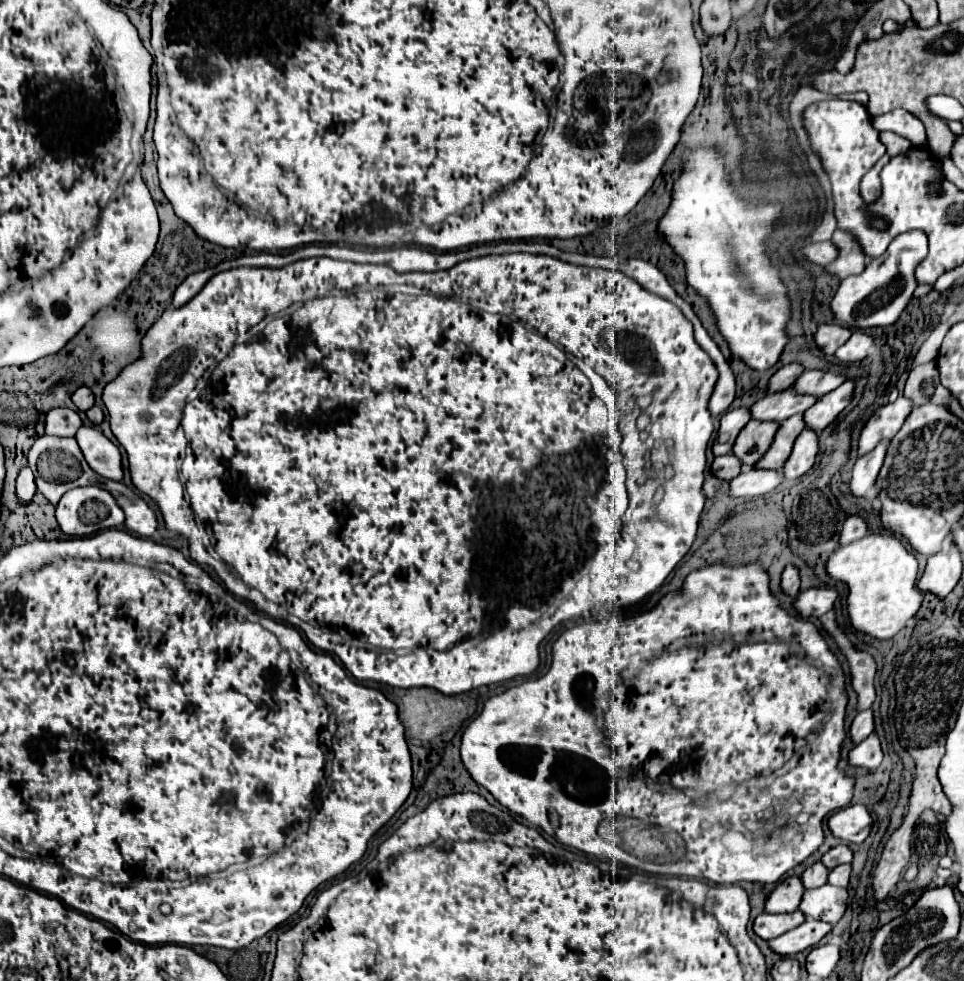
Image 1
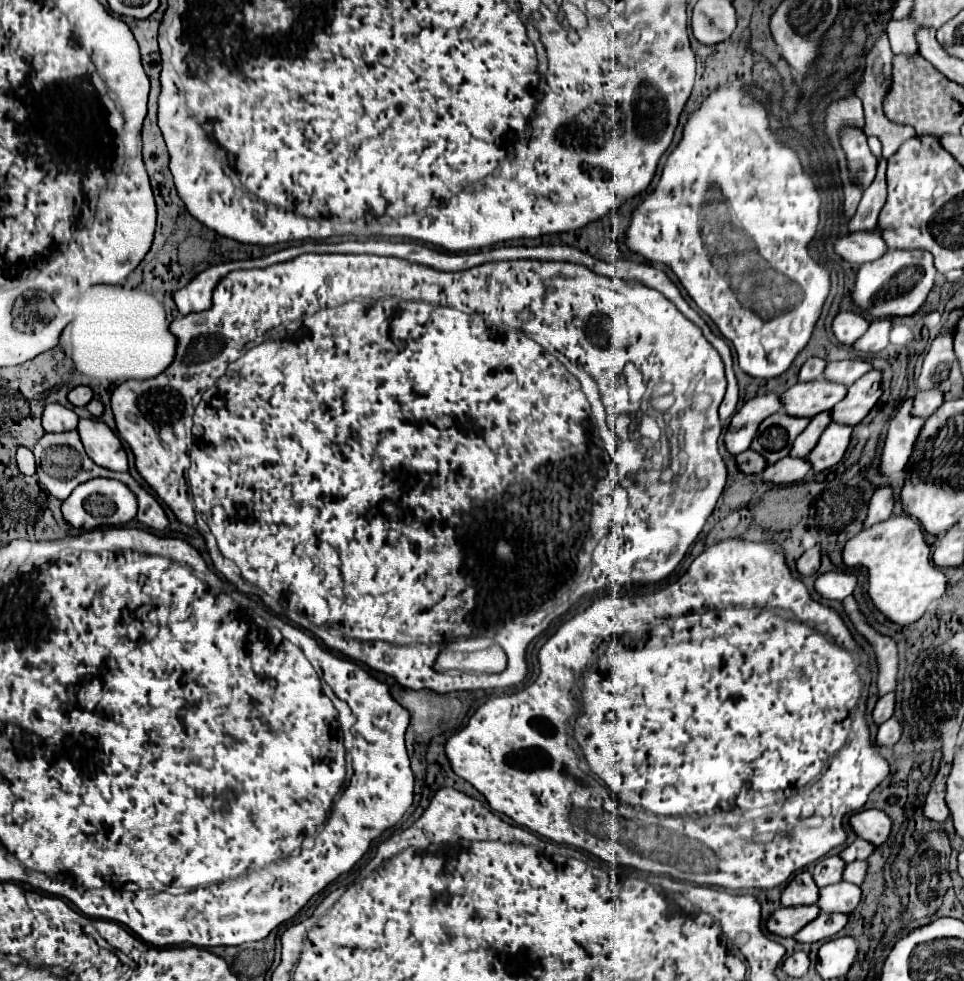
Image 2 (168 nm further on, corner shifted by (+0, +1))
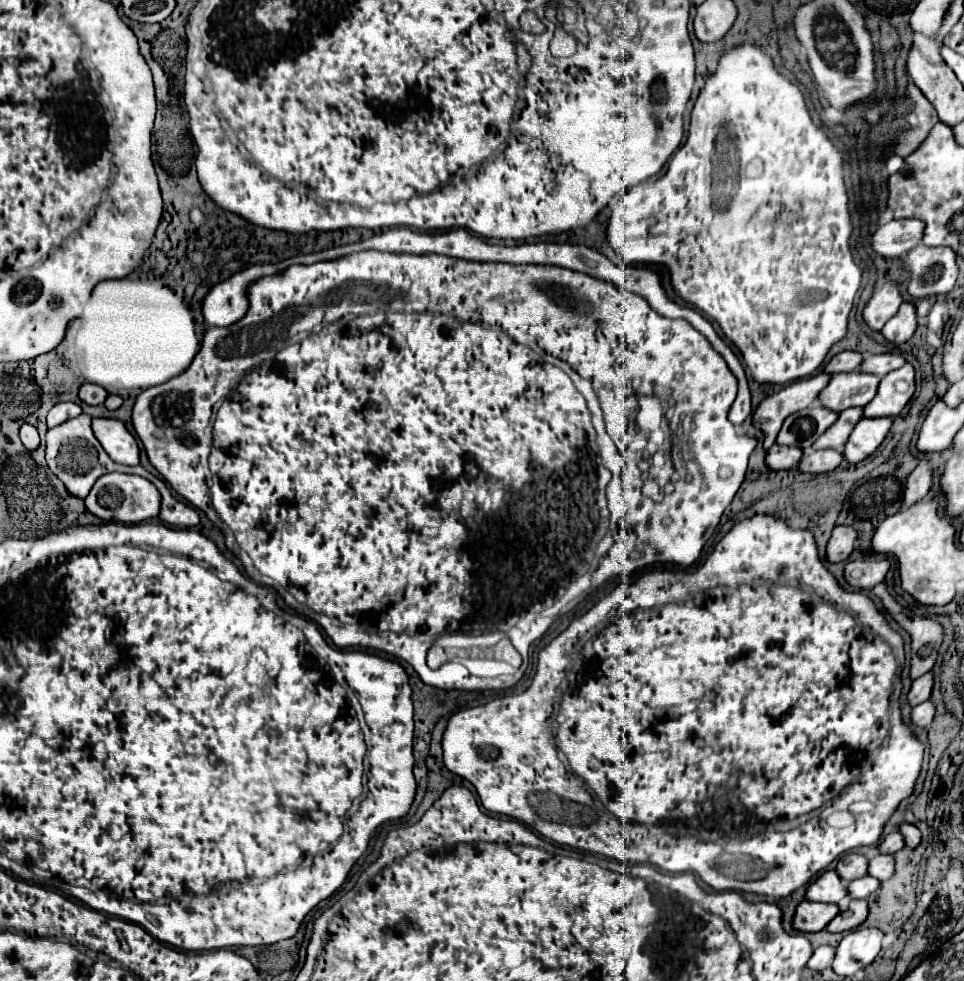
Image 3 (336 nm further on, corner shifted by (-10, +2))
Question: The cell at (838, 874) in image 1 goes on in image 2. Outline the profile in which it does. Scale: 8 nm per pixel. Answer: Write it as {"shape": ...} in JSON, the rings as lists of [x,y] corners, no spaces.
{"shape":[[[850,862],[842,872],[842,880],[848,880],[852,884],[862,884],[864,874],[866,874],[866,862]]]}

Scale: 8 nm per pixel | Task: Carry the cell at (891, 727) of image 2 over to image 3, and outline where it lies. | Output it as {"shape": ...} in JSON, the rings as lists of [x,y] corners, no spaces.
{"shape":[[[928,699],[928,701],[924,701],[924,703],[920,703],[918,707],[912,709],[910,723],[914,727],[928,727],[934,719],[934,713],[936,713],[936,705],[932,703],[932,699]]]}

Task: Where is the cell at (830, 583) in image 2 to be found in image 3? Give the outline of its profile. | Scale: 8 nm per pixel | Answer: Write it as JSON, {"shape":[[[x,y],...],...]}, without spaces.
{"shape":[[[858,559],[858,561],[848,561],[846,569],[844,569],[844,577],[852,587],[860,587],[860,589],[872,589],[874,585],[882,583],[886,573],[890,569],[890,561],[882,559],[882,561],[866,561],[866,559]]]}

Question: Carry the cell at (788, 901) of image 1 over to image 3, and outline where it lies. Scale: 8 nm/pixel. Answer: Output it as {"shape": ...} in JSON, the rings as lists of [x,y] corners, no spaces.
{"shape":[[[834,869],[824,871],[806,891],[806,899],[822,903],[840,903],[848,895],[846,883],[838,877]]]}

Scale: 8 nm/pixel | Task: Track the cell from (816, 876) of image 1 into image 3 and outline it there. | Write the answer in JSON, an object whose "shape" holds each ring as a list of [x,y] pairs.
{"shape":[[[848,853],[838,861],[836,873],[846,883],[850,883],[854,879],[860,879],[860,877],[868,875],[868,859],[864,855],[858,855],[858,853]]]}

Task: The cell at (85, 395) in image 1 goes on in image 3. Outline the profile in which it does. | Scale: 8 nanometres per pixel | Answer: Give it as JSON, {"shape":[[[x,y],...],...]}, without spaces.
{"shape":[[[84,383],[84,385],[80,387],[78,397],[80,397],[84,403],[88,403],[88,405],[102,405],[102,403],[104,403],[104,399],[108,397],[108,393],[106,393],[100,385]]]}

